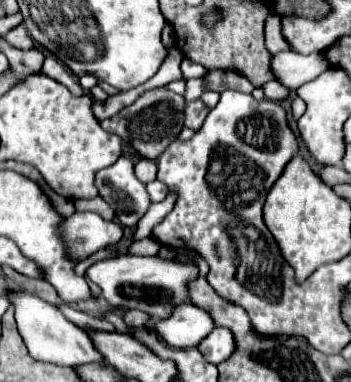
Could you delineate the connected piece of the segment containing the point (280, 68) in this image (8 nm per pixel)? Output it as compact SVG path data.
M288 50L288 52L280 52L272 58L272 70L274 70L276 78L290 90L296 90L304 82L310 82L312 78L320 76L328 68L330 68L330 62L326 62L324 52L296 54L296 52Z

